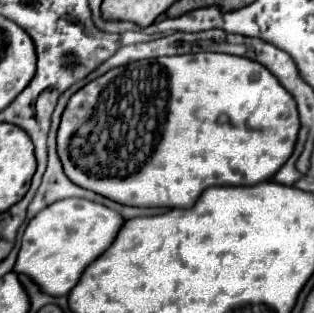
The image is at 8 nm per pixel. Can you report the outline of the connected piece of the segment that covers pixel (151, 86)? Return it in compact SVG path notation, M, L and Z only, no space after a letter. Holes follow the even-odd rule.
M199 52L129 62L85 84L63 110L57 130L57 154L73 184L113 202L143 208L191 208L209 186L243 186L271 180L291 156L297 132L297 104L267 68L241 56ZM221 114L229 116L227 124L217 122ZM157 140L201 140L205 146L201 146L199 158L175 158L173 166L165 166L161 154L149 160Z

